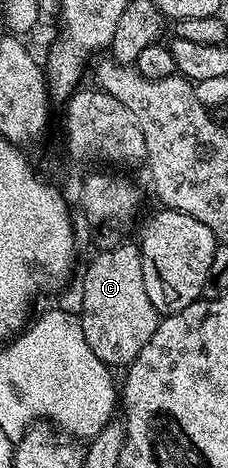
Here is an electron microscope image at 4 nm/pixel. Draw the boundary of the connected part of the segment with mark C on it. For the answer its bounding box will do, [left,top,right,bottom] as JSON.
[80,242,160,369]

